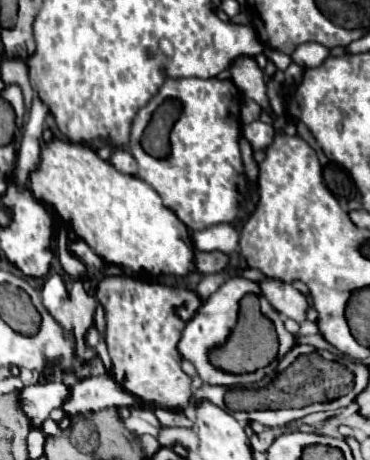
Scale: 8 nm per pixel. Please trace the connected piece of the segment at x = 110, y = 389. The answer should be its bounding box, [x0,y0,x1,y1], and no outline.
[63,375,139,415]

